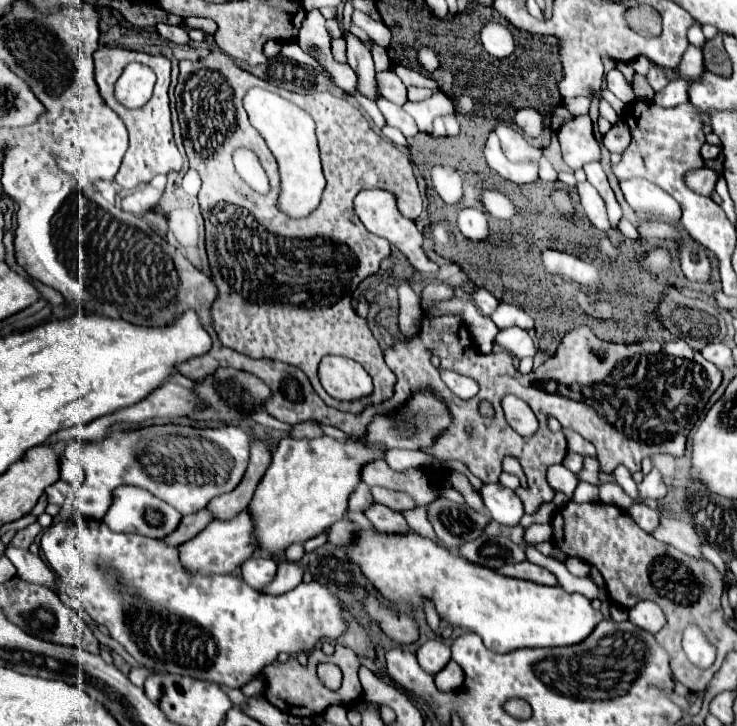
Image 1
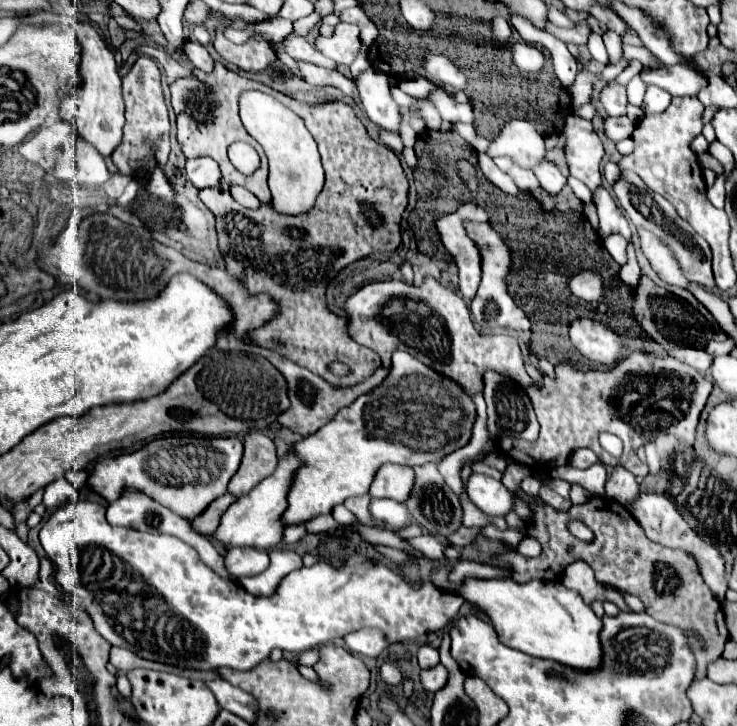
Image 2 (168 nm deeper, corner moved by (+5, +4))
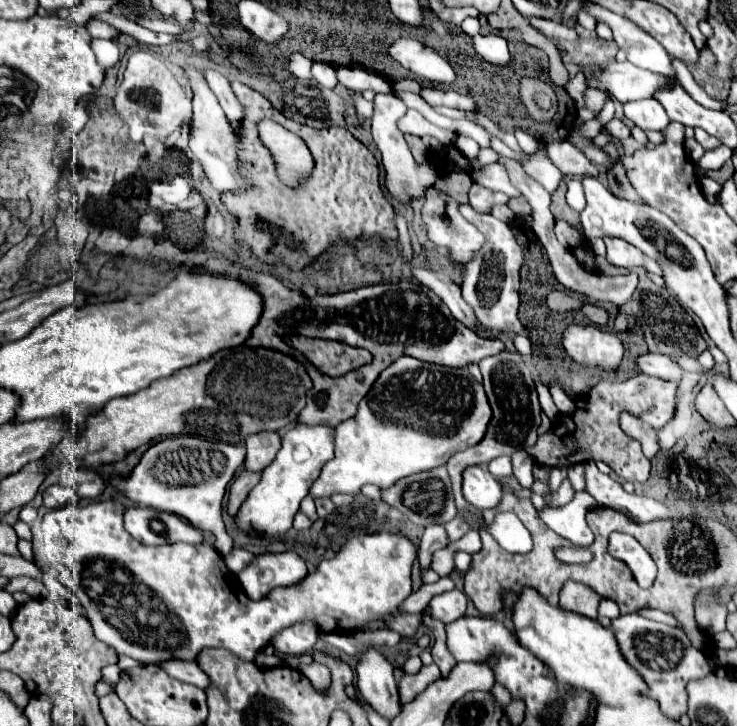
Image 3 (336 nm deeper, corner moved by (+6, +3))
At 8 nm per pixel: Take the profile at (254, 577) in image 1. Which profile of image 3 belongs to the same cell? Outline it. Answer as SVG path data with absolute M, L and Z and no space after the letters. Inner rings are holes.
M234 549L230 555L224 557L224 561L226 561L226 565L228 565L228 569L230 569L232 573L240 573L240 571L242 571L244 567L248 567L254 559L256 559L256 555L250 553L250 551L246 551L246 549Z

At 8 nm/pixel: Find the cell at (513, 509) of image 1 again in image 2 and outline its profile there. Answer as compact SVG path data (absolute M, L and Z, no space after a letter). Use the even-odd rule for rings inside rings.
M471 474L467 494L479 510L491 516L505 516L513 508L513 494L501 482L485 474Z

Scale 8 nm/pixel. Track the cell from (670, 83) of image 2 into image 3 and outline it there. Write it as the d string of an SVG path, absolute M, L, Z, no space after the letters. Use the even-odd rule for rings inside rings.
M628 61L624 63L610 63L606 71L598 71L592 81L588 81L588 87L604 89L618 101L634 101L634 99L648 99L654 93L668 89L676 85L672 77L656 75L654 71L640 69Z

